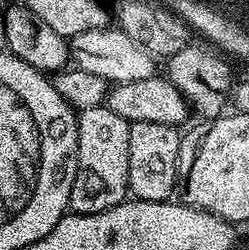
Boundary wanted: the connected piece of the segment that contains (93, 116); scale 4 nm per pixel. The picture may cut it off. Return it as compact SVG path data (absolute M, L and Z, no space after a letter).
M105 104L79 111L76 128L76 175L68 204L73 214L100 214L129 197L130 124Z

